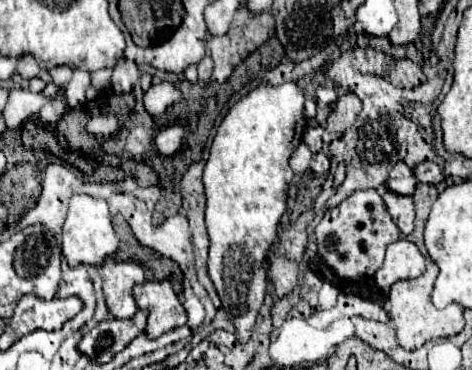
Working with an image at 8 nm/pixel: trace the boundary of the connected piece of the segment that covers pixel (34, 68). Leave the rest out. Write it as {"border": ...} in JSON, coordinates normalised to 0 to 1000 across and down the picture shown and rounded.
{"border":[[[53,146],[36,162],[36,195],[44,200],[44,211],[70,211],[87,195],[83,168],[74,168],[74,157],[66,146]]]}

